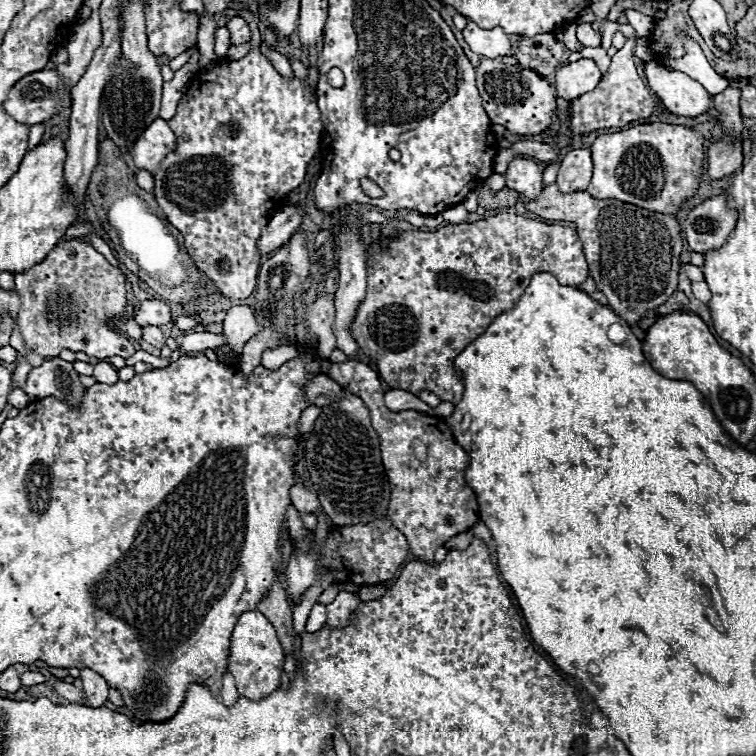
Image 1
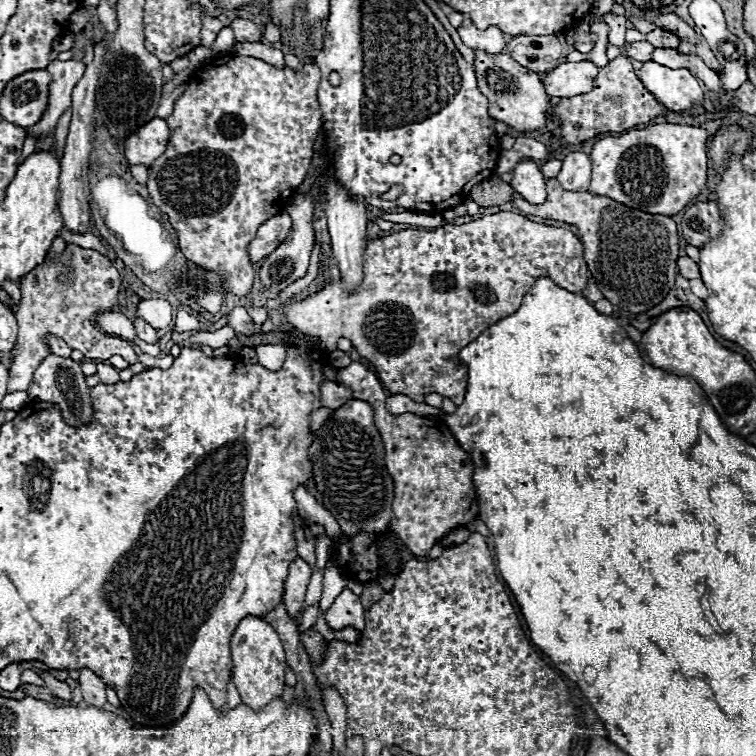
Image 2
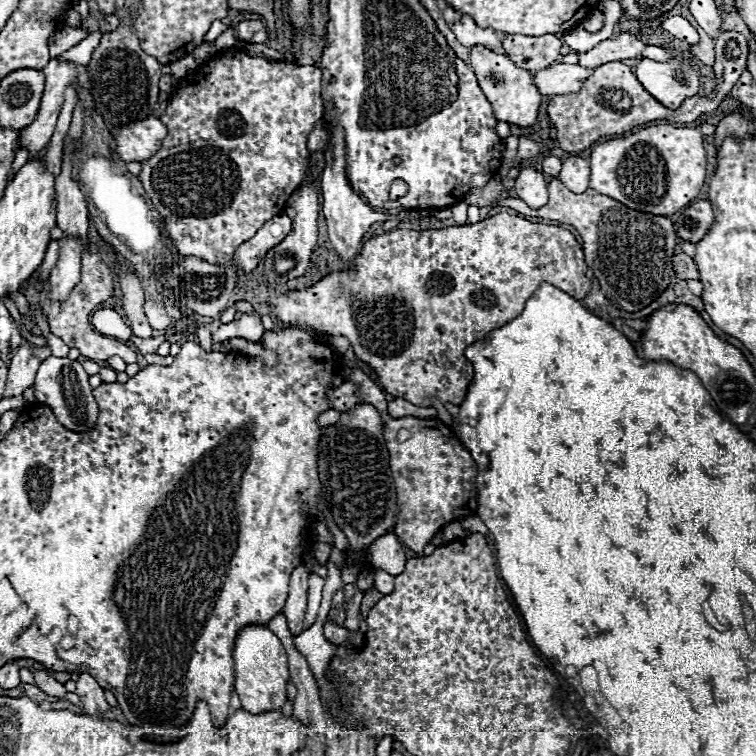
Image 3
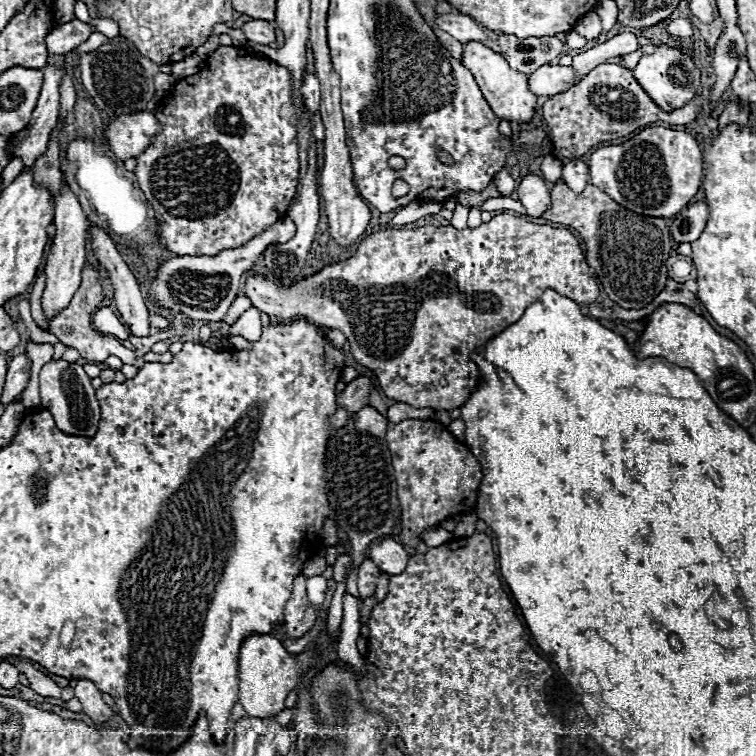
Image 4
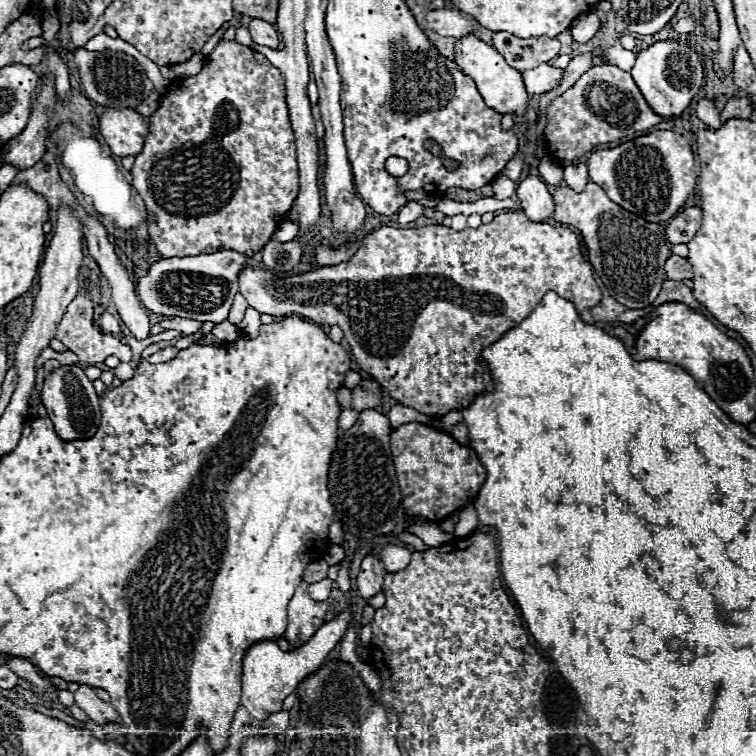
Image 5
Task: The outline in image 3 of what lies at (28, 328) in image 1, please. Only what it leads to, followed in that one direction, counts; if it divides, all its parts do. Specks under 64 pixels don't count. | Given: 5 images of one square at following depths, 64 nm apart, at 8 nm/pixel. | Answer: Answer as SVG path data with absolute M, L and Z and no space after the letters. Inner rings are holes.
M84 252L82 254L82 278L78 282L78 286L72 290L70 298L66 302L50 302L46 298L46 292L48 292L48 284L44 284L44 290L42 294L38 296L36 294L36 282L40 280L40 274L34 272L32 278L28 280L28 288L24 288L24 296L28 298L30 302L30 310L32 310L32 316L34 316L34 306L36 302L40 302L42 306L42 312L48 316L48 324L50 324L50 332L58 338L62 338L66 342L66 346L70 348L78 348L82 352L82 356L90 358L90 352L92 356L96 354L96 358L90 358L90 360L96 360L96 362L102 362L102 360L108 360L110 356L120 356L126 364L134 364L137 362L137 354L127 347L122 341L104 336L100 332L94 330L92 326L92 312L98 310L102 306L102 302L106 302L112 292L114 292L114 274L112 274L112 268L100 258L100 254L90 254L90 252ZM24 338L24 344L12 356L12 362L10 362L10 368L8 368L6 392L4 392L6 398L18 396L34 384L34 376L36 376L36 370L38 370L38 358L32 356L32 352L28 350L26 344L30 344L30 342Z

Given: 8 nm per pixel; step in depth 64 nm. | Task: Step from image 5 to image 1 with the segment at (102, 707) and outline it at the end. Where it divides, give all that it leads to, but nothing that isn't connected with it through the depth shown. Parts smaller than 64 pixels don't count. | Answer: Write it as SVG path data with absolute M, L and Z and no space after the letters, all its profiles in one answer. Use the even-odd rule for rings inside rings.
M82 668L80 670L80 680L84 682L84 694L86 694L86 704L88 706L102 706L108 700L108 684L106 680L90 670L90 668Z

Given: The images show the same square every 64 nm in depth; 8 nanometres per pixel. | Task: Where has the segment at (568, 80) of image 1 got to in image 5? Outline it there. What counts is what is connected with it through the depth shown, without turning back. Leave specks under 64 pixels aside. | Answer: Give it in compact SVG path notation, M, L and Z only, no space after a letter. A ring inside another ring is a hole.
M540 64L538 68L522 72L522 80L524 80L528 94L540 96L540 94L550 92L558 86L558 82L562 80L562 70L558 70L550 64Z

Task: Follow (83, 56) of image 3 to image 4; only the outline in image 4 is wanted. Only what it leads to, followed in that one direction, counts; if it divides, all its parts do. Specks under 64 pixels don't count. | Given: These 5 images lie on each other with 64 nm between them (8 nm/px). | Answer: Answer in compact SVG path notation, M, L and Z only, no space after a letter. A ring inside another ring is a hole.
M94 32L86 42L82 43L80 46L76 47L71 51L71 54L79 57L80 54L88 53L99 48L104 42L108 42L108 38L100 32Z

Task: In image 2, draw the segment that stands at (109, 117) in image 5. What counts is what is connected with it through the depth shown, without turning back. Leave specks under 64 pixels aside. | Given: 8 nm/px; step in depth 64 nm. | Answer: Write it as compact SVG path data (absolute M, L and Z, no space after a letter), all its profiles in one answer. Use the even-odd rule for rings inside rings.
M154 118L148 124L140 126L136 132L128 134L122 140L124 156L128 164L150 166L166 150L170 130L162 118Z

